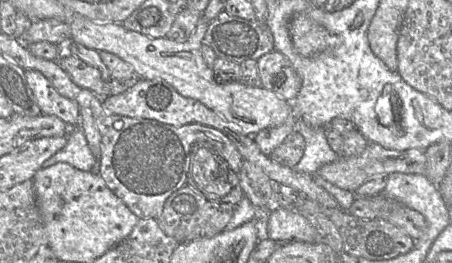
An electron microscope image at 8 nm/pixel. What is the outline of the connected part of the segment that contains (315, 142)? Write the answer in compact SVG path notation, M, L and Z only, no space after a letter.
M300 119L296 121L296 130L305 139L305 151L299 163L294 167L296 171L315 175L321 166L341 156L330 147L326 138L326 128L313 128Z

